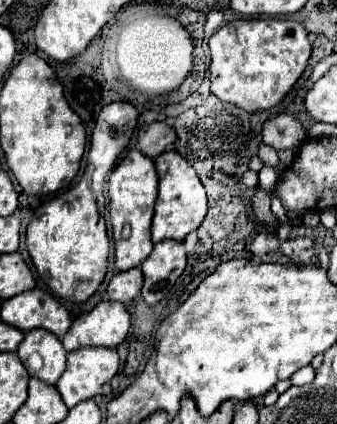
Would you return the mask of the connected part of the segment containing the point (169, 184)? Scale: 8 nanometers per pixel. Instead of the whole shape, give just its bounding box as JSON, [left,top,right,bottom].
[152,151,208,243]

